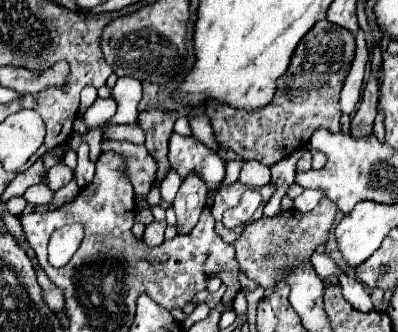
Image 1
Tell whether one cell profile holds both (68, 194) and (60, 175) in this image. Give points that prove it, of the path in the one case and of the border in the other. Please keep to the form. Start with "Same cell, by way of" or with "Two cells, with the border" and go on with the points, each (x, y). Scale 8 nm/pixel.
Two cells, with the border (56, 191), (63, 188), (64, 186), (67, 186), (67, 184), (71, 182), (74, 176)

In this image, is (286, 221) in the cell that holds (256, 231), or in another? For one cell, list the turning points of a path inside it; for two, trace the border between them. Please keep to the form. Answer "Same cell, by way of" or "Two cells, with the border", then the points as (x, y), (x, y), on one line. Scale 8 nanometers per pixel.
Same cell, by way of (271, 224)

